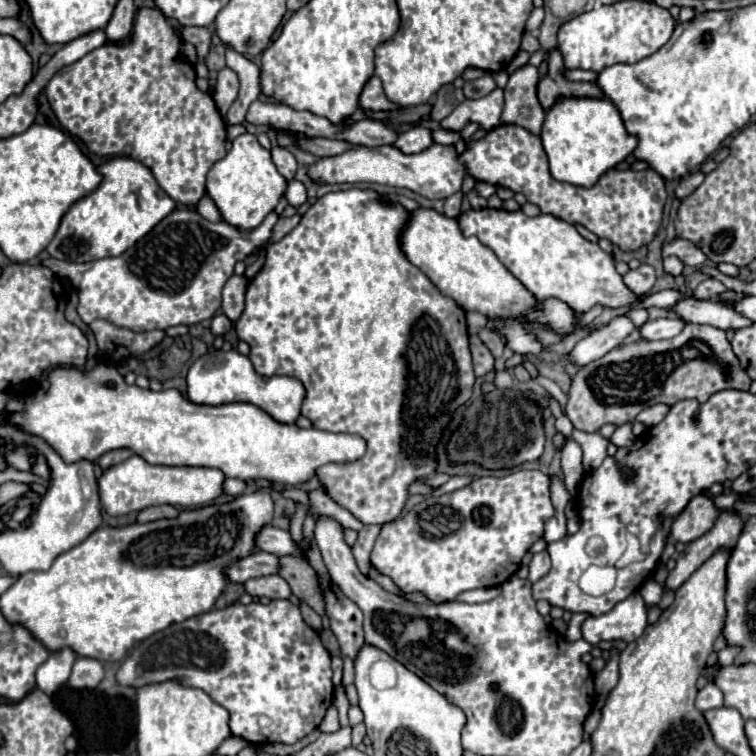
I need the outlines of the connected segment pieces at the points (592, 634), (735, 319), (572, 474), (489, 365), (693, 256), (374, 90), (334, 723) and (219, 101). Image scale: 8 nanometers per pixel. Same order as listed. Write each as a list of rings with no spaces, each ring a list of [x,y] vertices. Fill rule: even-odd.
[[[638,592],[616,604],[602,616],[588,616],[580,630],[582,638],[592,646],[602,640],[634,642],[646,628],[646,604]]]
[[[684,298],[684,300],[678,300],[670,310],[676,312],[686,322],[710,324],[710,326],[716,326],[716,328],[722,328],[722,330],[744,328],[744,326],[752,324],[752,320],[740,316],[736,310],[726,308],[726,306],[722,306],[722,304],[714,302],[714,300]]]
[[[572,438],[562,448],[562,470],[564,470],[564,486],[570,494],[570,500],[576,502],[576,494],[578,494],[580,480],[584,476],[584,468],[582,468],[582,448]]]
[[[470,336],[470,352],[472,352],[472,364],[476,376],[484,376],[494,370],[494,356],[478,336]]]
[[[680,238],[664,244],[662,256],[664,258],[676,256],[676,258],[680,258],[686,266],[702,266],[702,264],[708,260],[706,254],[704,254],[698,246],[694,246],[690,240],[680,240]]]
[[[372,76],[372,78],[364,84],[358,102],[360,102],[362,108],[368,108],[368,110],[392,110],[392,108],[398,108],[396,104],[392,104],[392,102],[384,96],[382,84],[380,84],[380,78],[378,78],[378,76]]]
[[[330,706],[326,716],[324,716],[324,720],[322,720],[322,724],[318,726],[318,730],[320,732],[336,732],[338,728],[340,728],[340,724],[338,724],[338,710],[336,710],[336,706]]]
[[[225,67],[217,74],[213,94],[216,107],[222,116],[226,116],[226,110],[230,108],[236,96],[238,96],[238,76],[232,69]]]

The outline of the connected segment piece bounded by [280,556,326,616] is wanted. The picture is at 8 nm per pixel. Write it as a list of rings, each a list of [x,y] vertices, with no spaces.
[[[294,556],[280,558],[280,576],[290,584],[294,596],[312,606],[320,616],[326,614],[326,602],[318,582],[318,574],[306,560]]]

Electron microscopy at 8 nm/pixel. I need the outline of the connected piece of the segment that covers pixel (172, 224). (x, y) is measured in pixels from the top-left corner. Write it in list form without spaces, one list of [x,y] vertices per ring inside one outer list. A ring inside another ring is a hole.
[[[178,206],[152,232],[148,232],[142,240],[138,240],[134,248],[128,248],[118,258],[102,258],[102,260],[92,260],[86,264],[74,264],[74,262],[48,258],[42,264],[52,268],[52,272],[56,272],[58,276],[70,278],[80,300],[78,316],[86,324],[90,324],[96,318],[102,318],[118,328],[128,328],[132,332],[146,332],[154,328],[166,330],[178,324],[190,326],[190,324],[198,324],[202,320],[212,318],[220,310],[220,292],[226,280],[234,274],[234,264],[238,260],[244,260],[248,254],[252,254],[254,250],[258,250],[260,246],[268,242],[276,220],[278,220],[278,214],[272,210],[256,230],[242,232],[230,226],[228,222],[212,224],[206,218],[202,218],[194,208]]]

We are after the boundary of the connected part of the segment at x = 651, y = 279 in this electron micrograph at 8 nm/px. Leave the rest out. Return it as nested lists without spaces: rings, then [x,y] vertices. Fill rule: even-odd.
[[[642,264],[640,268],[630,270],[628,274],[624,274],[622,280],[630,288],[630,292],[634,292],[634,294],[646,294],[654,286],[656,274],[654,274],[654,268],[652,266]]]

